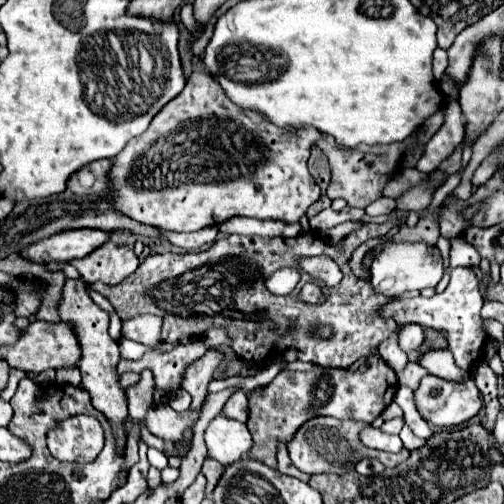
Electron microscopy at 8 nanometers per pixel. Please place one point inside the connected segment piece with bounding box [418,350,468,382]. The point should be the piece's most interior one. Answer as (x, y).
(440, 363)

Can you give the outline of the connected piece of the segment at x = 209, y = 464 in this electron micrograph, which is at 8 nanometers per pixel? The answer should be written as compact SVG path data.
M206 460L206 462L204 462L204 466L202 466L202 472L204 472L206 480L208 480L206 496L210 496L210 494L212 494L212 490L216 488L218 480L220 480L220 478L222 478L222 474L224 474L224 466L222 466L220 462L216 462L216 460Z

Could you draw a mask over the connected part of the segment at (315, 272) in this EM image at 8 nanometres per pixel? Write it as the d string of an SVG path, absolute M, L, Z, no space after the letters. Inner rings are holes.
M316 256L308 260L300 260L300 268L312 276L314 282L322 282L326 286L336 286L342 280L342 272L338 264L328 256Z

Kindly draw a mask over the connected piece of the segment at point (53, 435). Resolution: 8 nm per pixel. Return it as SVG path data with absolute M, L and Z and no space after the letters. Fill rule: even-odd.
M70 416L48 432L50 454L68 462L94 462L104 446L104 430L94 416Z

